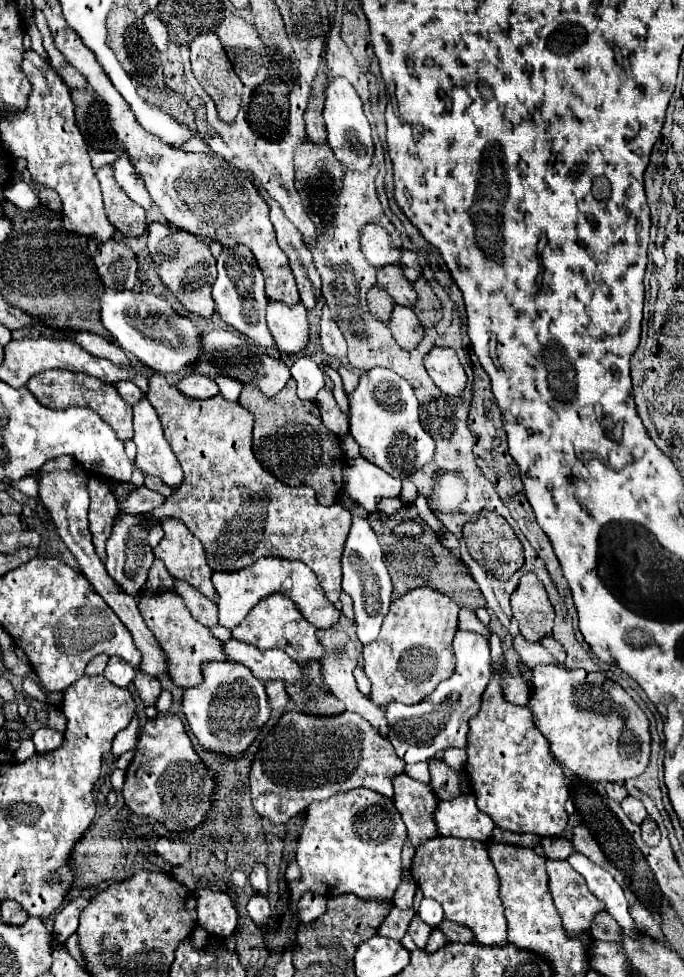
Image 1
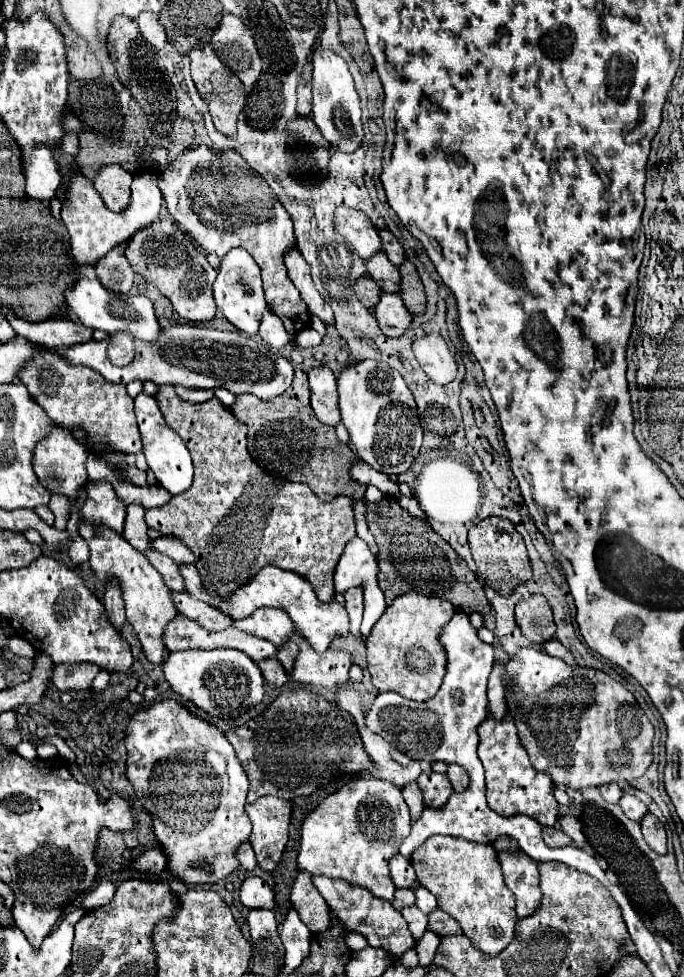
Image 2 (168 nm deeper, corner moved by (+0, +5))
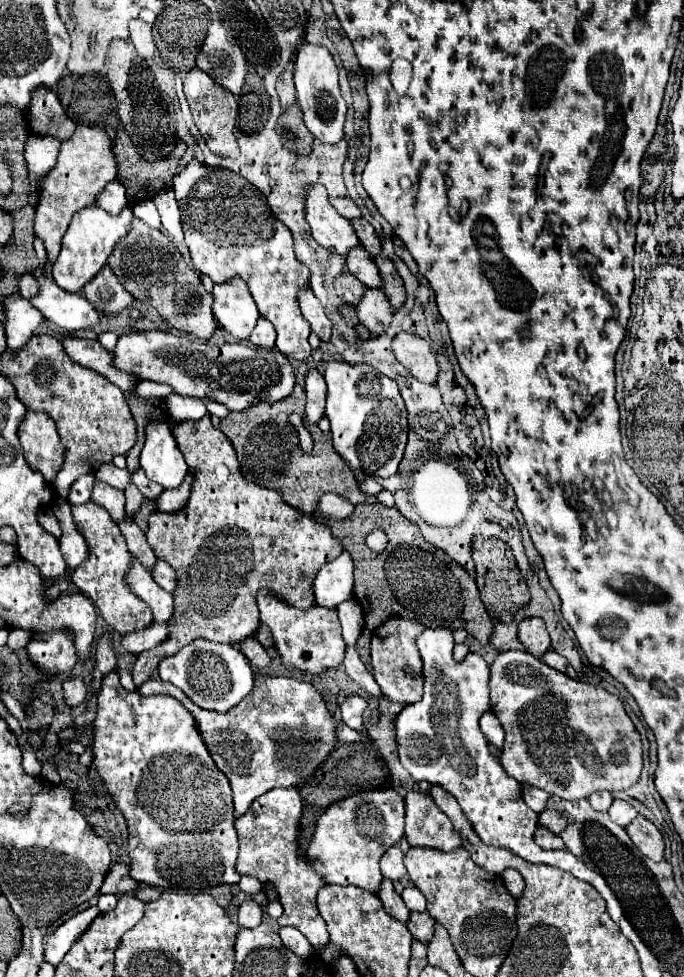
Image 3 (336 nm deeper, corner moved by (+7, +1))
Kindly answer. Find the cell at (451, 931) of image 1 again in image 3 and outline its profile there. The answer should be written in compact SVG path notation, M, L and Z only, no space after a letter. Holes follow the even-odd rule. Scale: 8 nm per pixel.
M423 911L423 913L411 913L409 915L407 929L413 935L413 939L427 943L433 937L433 925L435 925L435 921L431 919L431 915Z

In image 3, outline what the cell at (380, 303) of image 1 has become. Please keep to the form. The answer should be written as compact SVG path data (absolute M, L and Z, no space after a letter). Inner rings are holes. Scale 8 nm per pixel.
M343 271L337 279L335 279L335 291L339 295L341 301L349 303L349 305L357 305L361 301L361 295L365 293L365 287L361 285L361 281L357 277L353 277L349 271Z

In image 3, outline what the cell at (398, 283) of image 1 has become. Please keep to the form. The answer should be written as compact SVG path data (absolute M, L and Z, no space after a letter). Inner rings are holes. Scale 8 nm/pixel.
M359 245L353 251L349 251L349 255L345 257L347 261L347 269L369 289L379 289L381 287L381 277L377 271L377 265L373 263L371 255Z

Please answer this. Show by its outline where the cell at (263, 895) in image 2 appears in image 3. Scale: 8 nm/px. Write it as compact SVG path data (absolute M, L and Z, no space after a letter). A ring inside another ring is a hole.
M245 901L239 907L239 925L241 927L257 927L261 923L263 909L255 901Z

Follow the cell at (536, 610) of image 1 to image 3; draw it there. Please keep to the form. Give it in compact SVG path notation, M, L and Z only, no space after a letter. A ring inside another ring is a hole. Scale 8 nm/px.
M531 617L531 619L521 621L519 641L525 645L525 651L537 659L541 659L541 655L545 655L545 651L549 651L549 647L551 647L549 633L539 617Z

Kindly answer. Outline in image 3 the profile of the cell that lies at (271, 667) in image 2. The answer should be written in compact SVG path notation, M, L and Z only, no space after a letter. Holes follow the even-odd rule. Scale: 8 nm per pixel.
M249 635L249 637L241 639L239 643L241 643L239 649L245 653L245 657L247 657L259 671L265 671L265 669L269 667L271 657L269 657L269 653L265 651L265 647L261 647L259 641L255 641L255 639Z

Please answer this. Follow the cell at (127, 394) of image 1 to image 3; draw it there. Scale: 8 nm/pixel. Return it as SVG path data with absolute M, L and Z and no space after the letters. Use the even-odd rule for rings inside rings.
M141 381L135 387L135 393L137 397L167 397L173 393L173 387L165 383L155 383L155 381Z

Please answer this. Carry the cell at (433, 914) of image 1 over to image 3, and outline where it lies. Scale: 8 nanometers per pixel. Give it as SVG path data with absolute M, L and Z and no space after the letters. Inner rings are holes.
M405 887L401 897L409 911L425 911L425 897L417 887Z

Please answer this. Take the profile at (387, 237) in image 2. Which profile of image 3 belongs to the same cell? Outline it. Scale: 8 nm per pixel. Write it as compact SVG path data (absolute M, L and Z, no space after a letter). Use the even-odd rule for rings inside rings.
M363 217L353 219L351 225L353 225L353 229L355 229L355 233L357 233L359 241L361 241L361 245L365 247L365 251L369 251L369 255L381 253L381 239L377 237L373 225L367 219L363 219Z

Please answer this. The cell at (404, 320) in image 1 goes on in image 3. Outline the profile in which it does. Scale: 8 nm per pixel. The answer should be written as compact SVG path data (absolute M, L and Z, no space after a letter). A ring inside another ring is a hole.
M367 289L361 303L355 307L359 321L371 331L381 333L393 319L393 307L381 289Z

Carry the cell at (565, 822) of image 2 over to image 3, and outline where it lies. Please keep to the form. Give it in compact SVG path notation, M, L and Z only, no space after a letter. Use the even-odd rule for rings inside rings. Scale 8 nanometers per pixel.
M545 807L541 813L539 813L539 823L543 827L547 827L549 831L553 833L561 833L567 825L567 819L563 813L559 813L557 809L551 809L551 807Z

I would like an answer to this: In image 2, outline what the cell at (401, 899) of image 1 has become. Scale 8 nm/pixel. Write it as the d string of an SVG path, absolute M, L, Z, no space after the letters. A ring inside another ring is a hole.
M396 855L390 861L390 873L392 873L392 881L398 889L410 889L416 881L416 873L414 873L410 859L406 859L402 855Z

